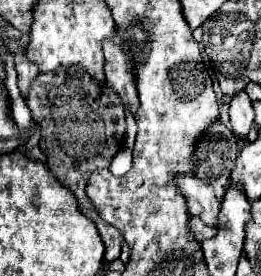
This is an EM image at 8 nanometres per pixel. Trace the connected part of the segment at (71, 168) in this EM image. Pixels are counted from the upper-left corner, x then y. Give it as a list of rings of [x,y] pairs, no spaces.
[[[71,65],[71,67],[57,67],[51,73],[39,73],[29,87],[25,103],[31,109],[33,121],[41,125],[39,147],[47,155],[49,171],[77,197],[81,213],[95,223],[105,243],[105,255],[115,255],[117,259],[121,253],[121,231],[99,219],[95,207],[85,195],[85,185],[89,181],[89,175],[95,169],[107,169],[111,159],[123,147],[125,139],[123,101],[119,99],[113,87],[99,83],[85,69]]]

